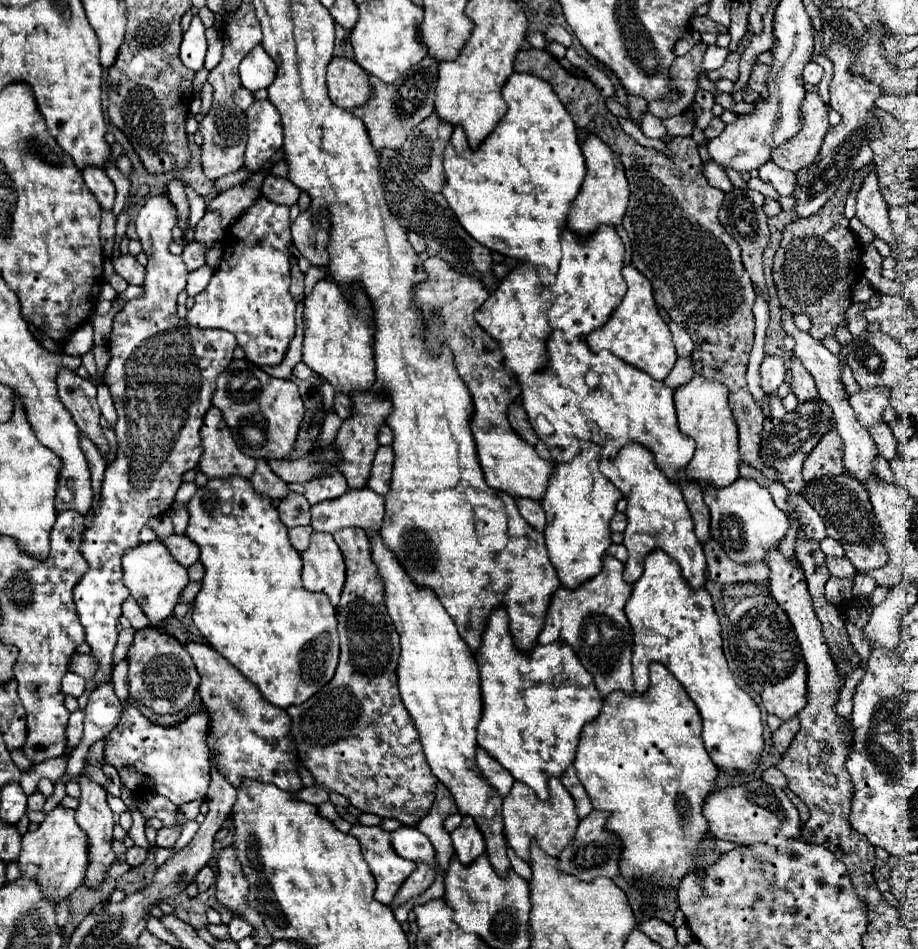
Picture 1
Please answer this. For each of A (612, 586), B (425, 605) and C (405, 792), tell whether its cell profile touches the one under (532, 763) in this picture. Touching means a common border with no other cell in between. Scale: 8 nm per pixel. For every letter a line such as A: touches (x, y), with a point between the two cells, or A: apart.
A: touches (579, 661)
B: touches (481, 698)
C: apart

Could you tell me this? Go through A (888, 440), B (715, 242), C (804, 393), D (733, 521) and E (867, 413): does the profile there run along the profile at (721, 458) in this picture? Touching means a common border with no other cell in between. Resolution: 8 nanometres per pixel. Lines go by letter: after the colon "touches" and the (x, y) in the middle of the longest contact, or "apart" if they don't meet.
A: apart
B: touches (729, 407)
C: apart
D: touches (723, 486)
E: apart

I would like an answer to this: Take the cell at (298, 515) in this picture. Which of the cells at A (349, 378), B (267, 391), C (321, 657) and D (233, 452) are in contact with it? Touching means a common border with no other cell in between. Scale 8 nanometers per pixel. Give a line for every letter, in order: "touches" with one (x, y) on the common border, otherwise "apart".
A: apart
B: apart
C: touches (280, 519)
D: apart

